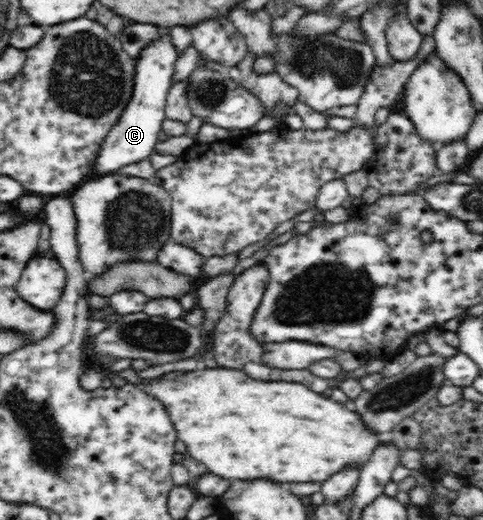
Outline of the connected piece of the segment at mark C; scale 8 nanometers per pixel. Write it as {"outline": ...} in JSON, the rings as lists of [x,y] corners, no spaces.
{"outline":[[[159,28],[159,30],[161,30],[161,36],[153,42],[149,42],[137,58],[137,74],[134,74],[133,95],[131,95],[130,102],[127,103],[108,137],[101,144],[96,162],[93,164],[88,178],[115,174],[121,166],[133,164],[141,159],[145,160],[150,156],[158,142],[159,132],[162,131],[162,122],[166,119],[166,97],[172,84],[173,66],[178,58],[170,33],[165,28]]]}

